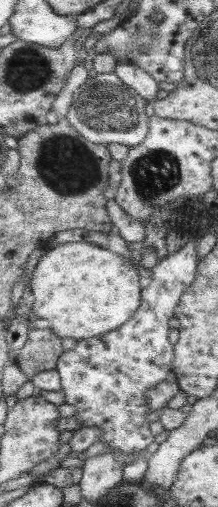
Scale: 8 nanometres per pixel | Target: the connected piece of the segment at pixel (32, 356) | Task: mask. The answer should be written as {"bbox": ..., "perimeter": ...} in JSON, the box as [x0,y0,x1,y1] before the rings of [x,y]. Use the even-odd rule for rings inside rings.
{"bbox":[16,328,66,381],"perimeter":[[[52,328],[34,329],[30,342],[18,351],[16,363],[28,374],[30,381],[34,381],[39,373],[58,369],[66,353],[62,337]]]}

